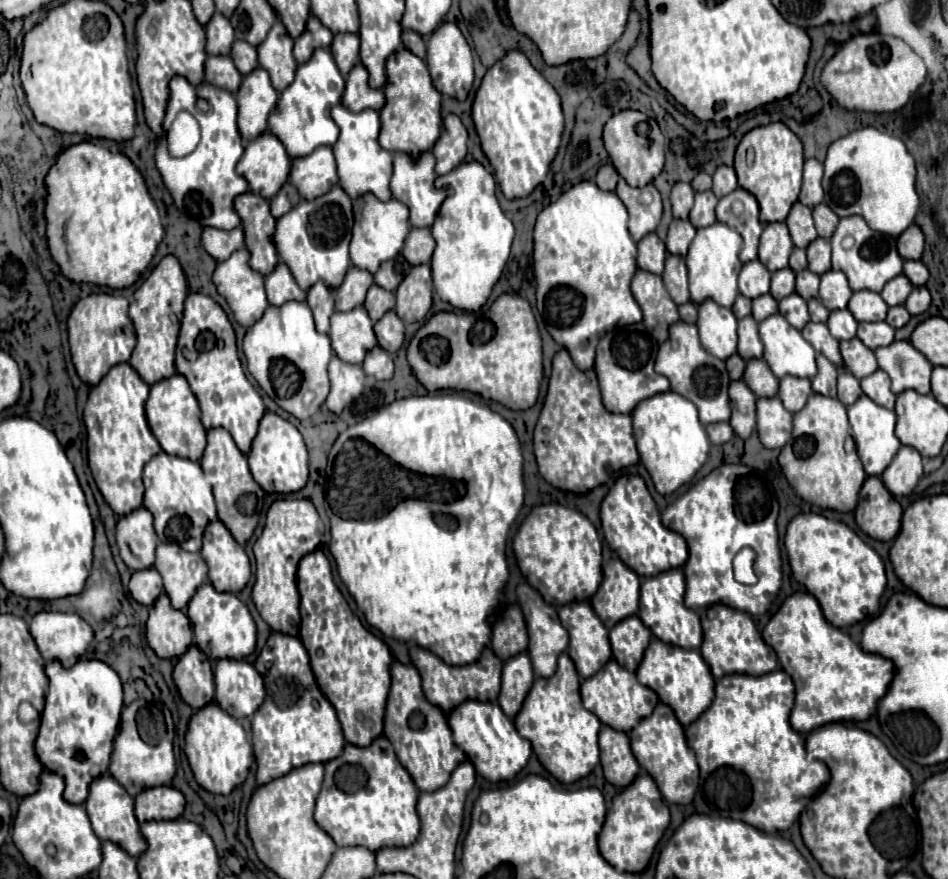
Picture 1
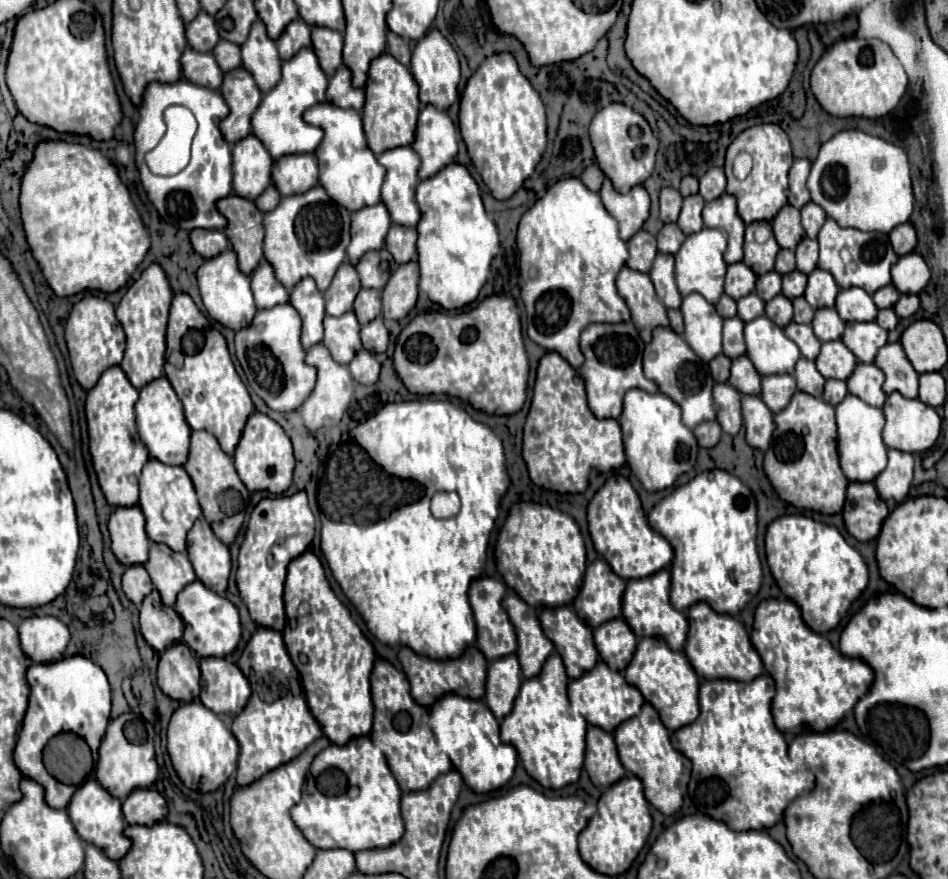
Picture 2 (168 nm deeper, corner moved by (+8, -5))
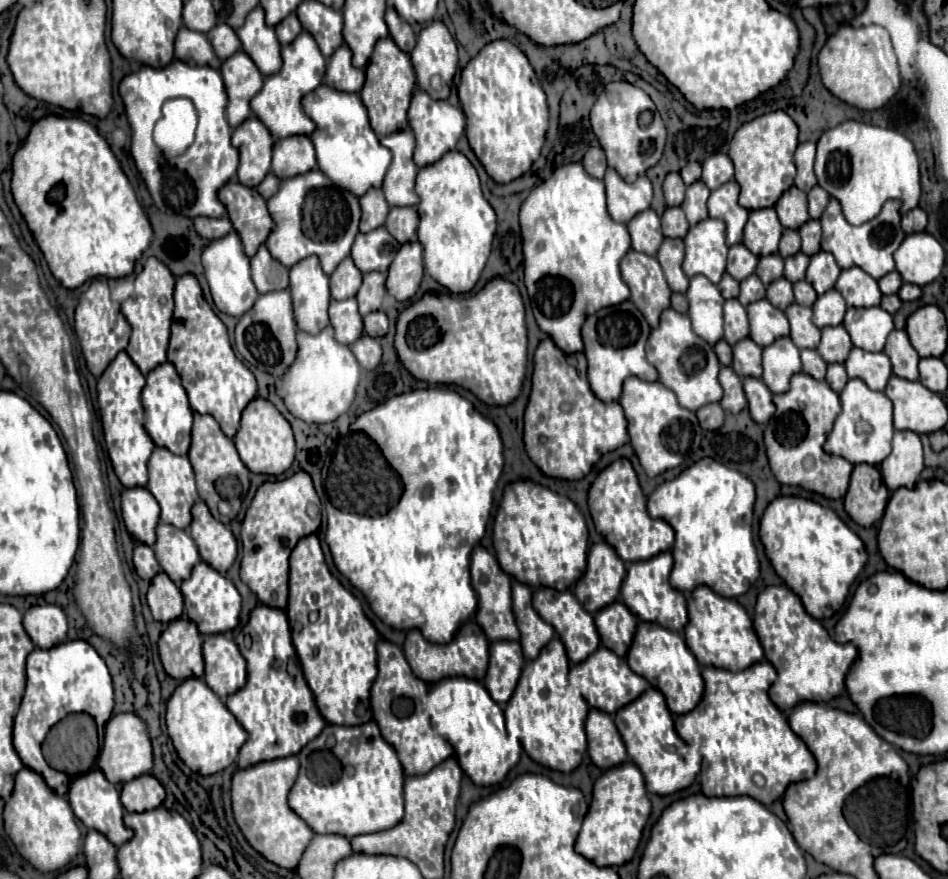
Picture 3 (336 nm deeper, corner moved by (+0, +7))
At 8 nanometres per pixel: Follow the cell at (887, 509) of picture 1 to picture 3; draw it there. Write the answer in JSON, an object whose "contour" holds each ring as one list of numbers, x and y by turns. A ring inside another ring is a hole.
{"contour":[[856,464,852,470,850,488,844,496,844,510,860,526,872,526,880,522,884,506,890,498,882,476,872,464]]}

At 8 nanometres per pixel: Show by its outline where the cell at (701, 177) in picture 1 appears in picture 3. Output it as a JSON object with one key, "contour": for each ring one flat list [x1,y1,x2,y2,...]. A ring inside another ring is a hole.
{"contour":[[688,162,688,164,680,170,680,176,682,176,682,180,684,180,686,184,692,184,692,182,700,180,700,176,702,176,702,168,700,168,698,162]]}

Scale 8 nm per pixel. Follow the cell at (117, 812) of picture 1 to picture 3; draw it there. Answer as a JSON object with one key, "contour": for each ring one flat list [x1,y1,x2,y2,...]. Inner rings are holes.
{"contour":[[94,768,82,776,76,776,70,782,68,788,68,802,72,806,72,812,76,814,76,818,86,826,86,828,94,828,100,830,114,846,122,846,124,842,128,842,132,838,132,830,126,828,122,824,122,816,124,816,124,806,120,802,120,792,116,790,116,786,112,786,104,774]]}

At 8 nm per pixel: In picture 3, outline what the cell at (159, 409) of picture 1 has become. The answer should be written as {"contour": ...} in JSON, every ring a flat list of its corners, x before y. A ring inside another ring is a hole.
{"contour":[[170,362,156,366,146,376,146,386,142,390,142,406,144,406,144,428,154,440,156,446,166,446,174,454,186,454,190,448,190,428,192,428,192,408,188,404,186,390,182,388,180,376,176,374]]}

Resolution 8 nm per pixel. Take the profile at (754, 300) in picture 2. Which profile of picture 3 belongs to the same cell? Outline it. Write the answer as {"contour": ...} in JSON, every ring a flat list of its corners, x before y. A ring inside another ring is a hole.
{"contour":[[752,274,740,282,738,300,742,306,748,306,750,302,762,300,764,296,766,296,766,286,760,282,760,278,756,278,756,274]]}

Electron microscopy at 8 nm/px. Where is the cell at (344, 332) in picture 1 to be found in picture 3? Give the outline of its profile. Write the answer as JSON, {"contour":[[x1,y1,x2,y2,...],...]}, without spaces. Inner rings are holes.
{"contour":[[354,298,330,302,330,324,334,328,334,338,346,346,364,334,362,316,358,314,358,304]]}

